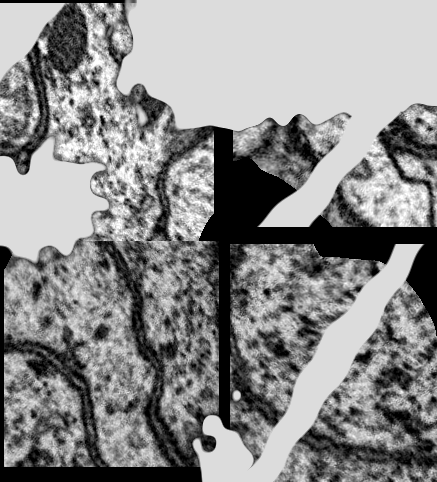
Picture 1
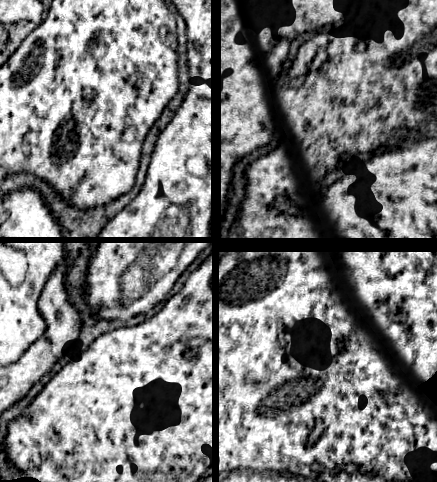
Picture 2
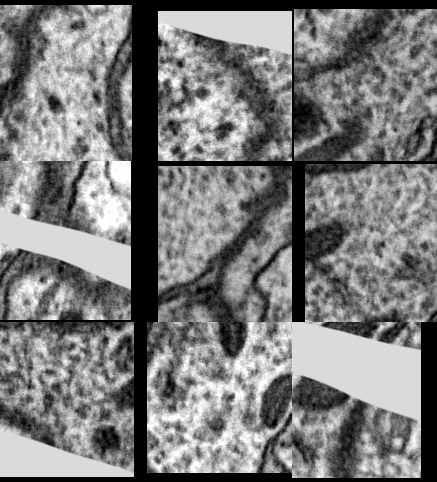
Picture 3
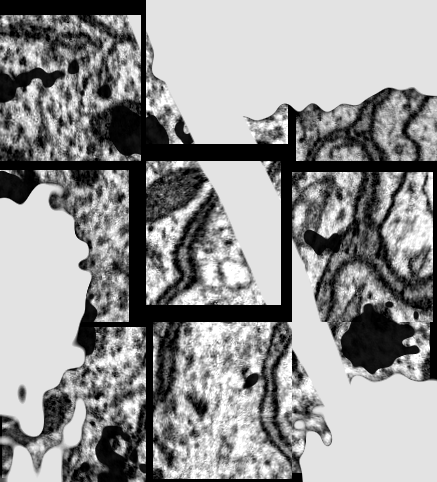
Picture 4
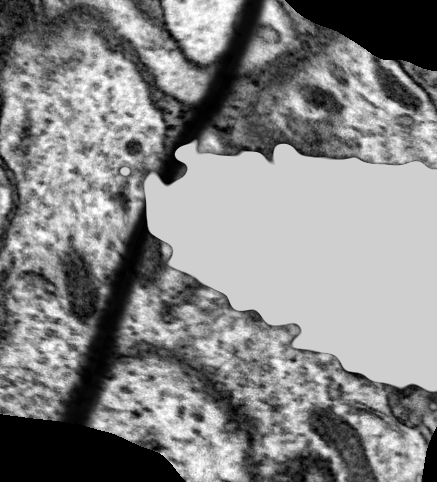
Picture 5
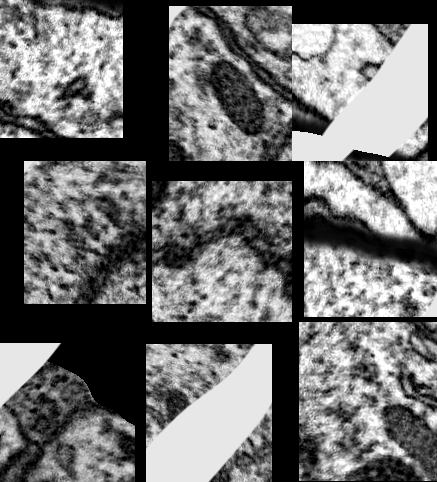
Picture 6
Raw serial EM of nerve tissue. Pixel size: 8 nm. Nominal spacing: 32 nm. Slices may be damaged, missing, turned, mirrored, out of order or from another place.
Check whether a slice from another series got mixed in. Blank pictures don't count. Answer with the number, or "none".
none

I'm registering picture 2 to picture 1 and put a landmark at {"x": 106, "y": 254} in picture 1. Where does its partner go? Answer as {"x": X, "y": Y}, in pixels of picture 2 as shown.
{"x": 285, "y": 44}

